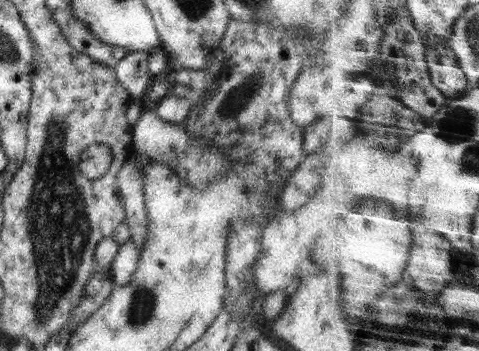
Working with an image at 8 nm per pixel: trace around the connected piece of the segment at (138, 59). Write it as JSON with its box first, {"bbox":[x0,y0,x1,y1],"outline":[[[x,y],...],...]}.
{"bbox":[114,50,152,97],"outline":[[[146,50],[129,53],[124,59],[120,59],[114,68],[116,78],[132,97],[152,80],[148,67],[150,55],[151,52]]]}

